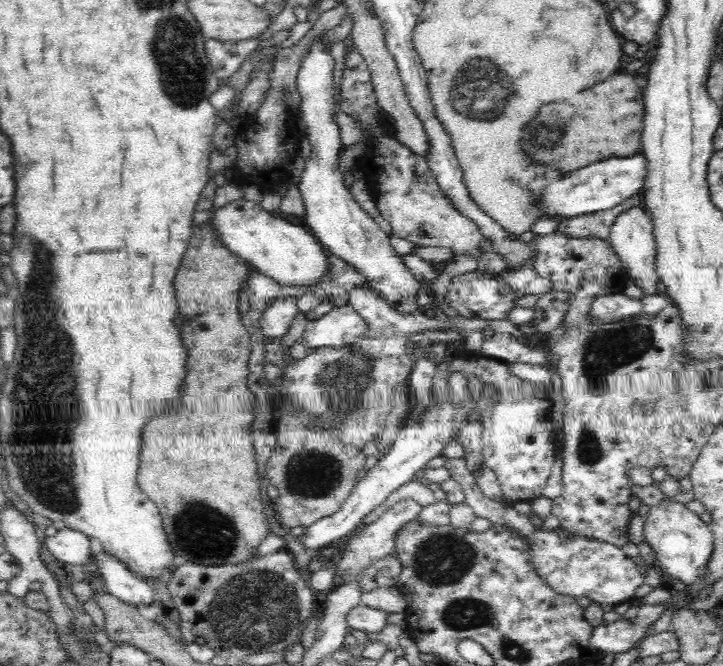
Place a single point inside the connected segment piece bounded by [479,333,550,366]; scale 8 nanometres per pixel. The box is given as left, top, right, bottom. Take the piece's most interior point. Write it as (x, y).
(503, 346)

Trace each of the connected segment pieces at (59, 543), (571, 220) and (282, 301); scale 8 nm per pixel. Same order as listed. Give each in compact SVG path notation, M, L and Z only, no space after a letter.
M66 527L53 536L46 537L43 540L43 546L48 554L54 556L66 567L74 562L78 564L87 562L91 568L93 562L91 562L90 540L85 534Z
M632 195L622 204L617 204L608 210L568 217L559 224L557 230L569 238L604 238L606 240L610 234L609 228L613 225L616 217L636 205L642 206L642 195Z
M282 295L276 298L259 318L259 326L262 327L266 342L281 338L288 331L290 323L298 312L295 296Z

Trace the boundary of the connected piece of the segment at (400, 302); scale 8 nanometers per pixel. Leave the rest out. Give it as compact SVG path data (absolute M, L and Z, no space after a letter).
M318 41L310 44L304 54L301 68L297 74L297 94L300 98L298 113L295 117L302 121L304 136L310 142L310 154L305 158L305 165L299 180L299 191L306 211L307 226L319 244L326 246L328 252L346 261L351 268L362 273L367 286L382 296L391 308L403 314L422 311L416 303L418 288L423 287L419 280L408 271L404 263L396 258L396 252L388 244L388 234L380 229L374 218L356 204L350 190L344 186L343 171L339 168L342 152L340 126L336 121L337 86L334 83L336 60L330 52L330 45Z

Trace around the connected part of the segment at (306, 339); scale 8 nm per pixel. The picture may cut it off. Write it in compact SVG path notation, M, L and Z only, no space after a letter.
M334 308L321 318L307 322L299 338L308 350L342 346L358 341L368 332L368 323L353 308Z

